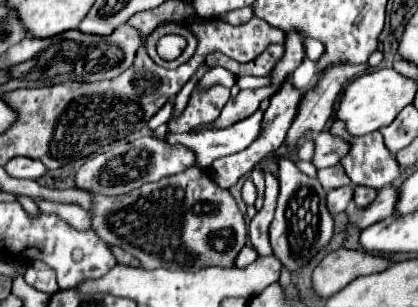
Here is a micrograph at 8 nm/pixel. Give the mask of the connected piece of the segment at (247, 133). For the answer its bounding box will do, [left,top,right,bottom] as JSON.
[167,109,264,169]

